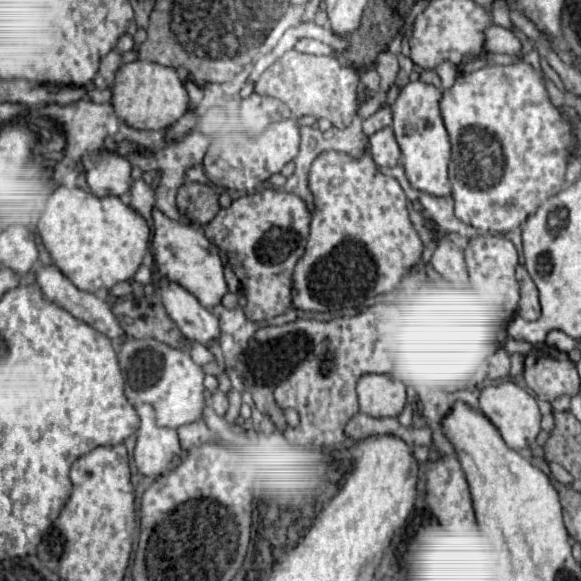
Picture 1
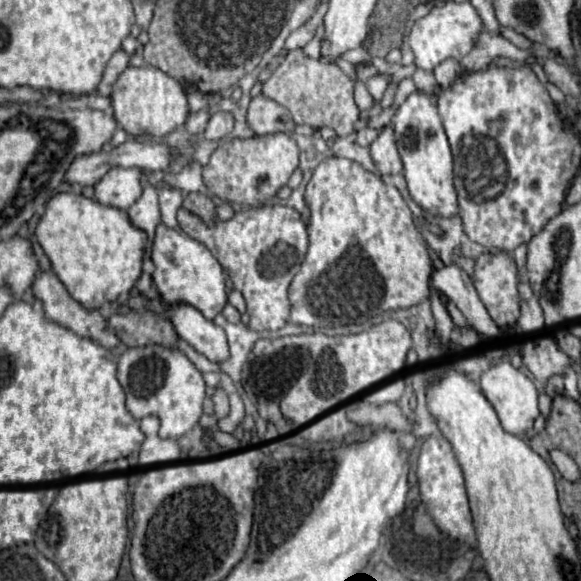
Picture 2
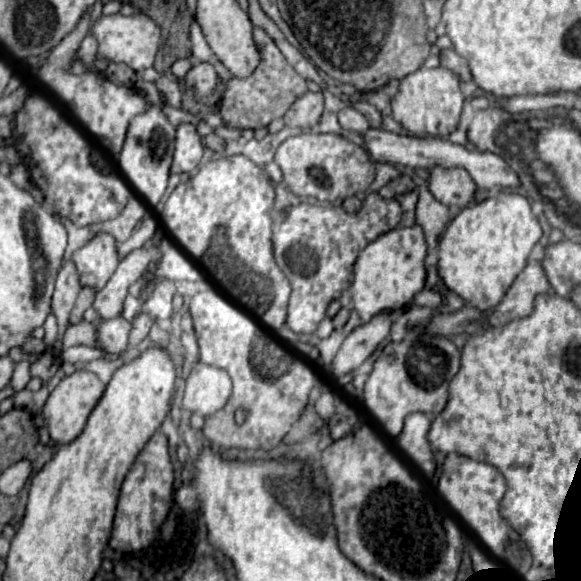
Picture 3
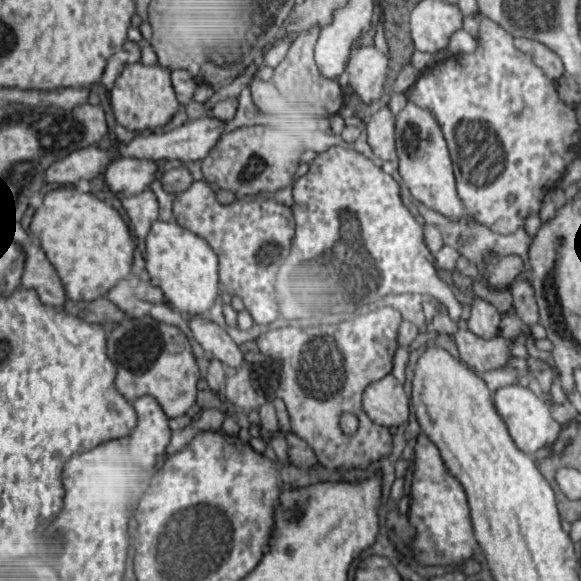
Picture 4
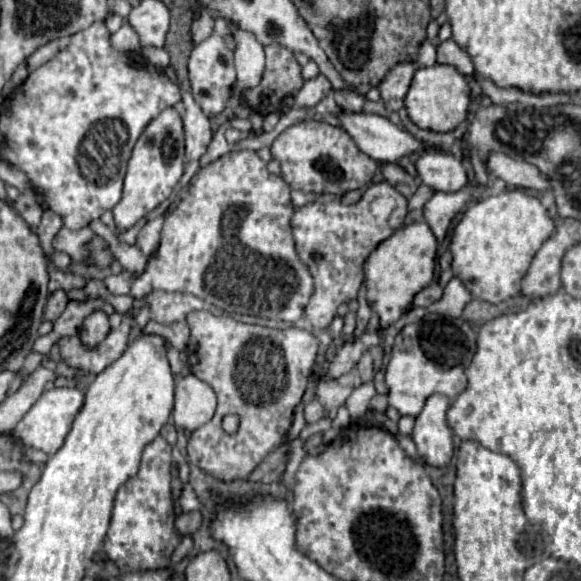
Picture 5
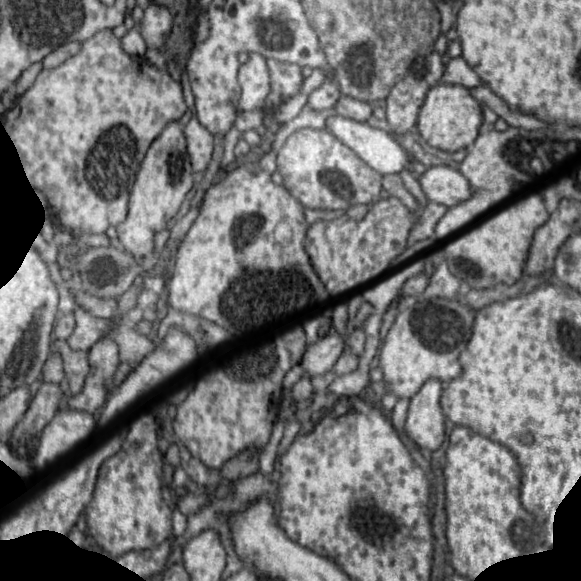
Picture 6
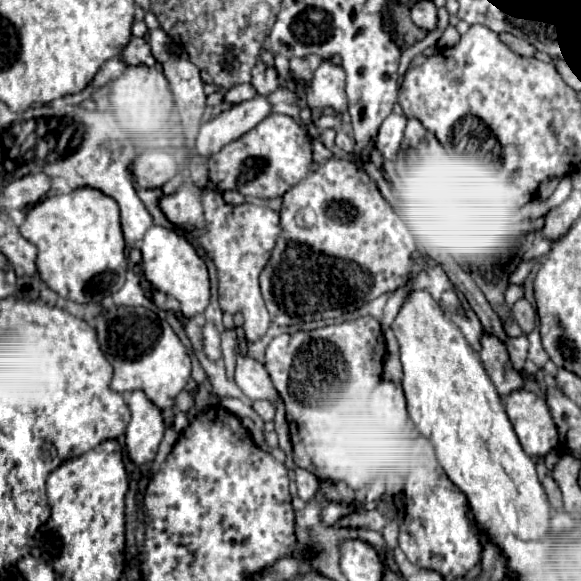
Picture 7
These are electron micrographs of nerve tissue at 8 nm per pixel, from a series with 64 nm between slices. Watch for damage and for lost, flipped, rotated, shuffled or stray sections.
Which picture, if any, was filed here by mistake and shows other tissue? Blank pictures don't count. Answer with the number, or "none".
none

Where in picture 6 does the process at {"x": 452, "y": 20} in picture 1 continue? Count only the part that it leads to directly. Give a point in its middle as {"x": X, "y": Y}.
{"x": 156, "y": 20}

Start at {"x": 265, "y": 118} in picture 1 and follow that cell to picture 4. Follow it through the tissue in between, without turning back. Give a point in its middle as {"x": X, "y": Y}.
{"x": 266, "y": 96}

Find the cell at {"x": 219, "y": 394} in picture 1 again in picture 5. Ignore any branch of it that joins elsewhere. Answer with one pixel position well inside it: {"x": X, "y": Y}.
{"x": 364, "y": 366}

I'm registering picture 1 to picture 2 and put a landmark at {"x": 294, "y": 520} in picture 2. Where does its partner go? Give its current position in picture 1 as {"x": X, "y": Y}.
{"x": 296, "y": 528}

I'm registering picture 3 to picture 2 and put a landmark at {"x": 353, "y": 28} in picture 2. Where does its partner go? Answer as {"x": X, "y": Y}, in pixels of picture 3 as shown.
{"x": 218, "y": 33}

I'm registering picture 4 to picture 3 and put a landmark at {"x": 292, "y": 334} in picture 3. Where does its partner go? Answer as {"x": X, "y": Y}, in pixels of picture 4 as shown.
{"x": 275, "y": 322}

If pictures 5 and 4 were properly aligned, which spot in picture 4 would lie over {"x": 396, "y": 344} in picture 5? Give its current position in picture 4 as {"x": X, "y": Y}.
{"x": 184, "y": 344}

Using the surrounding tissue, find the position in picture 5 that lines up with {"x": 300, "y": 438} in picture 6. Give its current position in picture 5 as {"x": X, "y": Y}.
{"x": 312, "y": 457}

